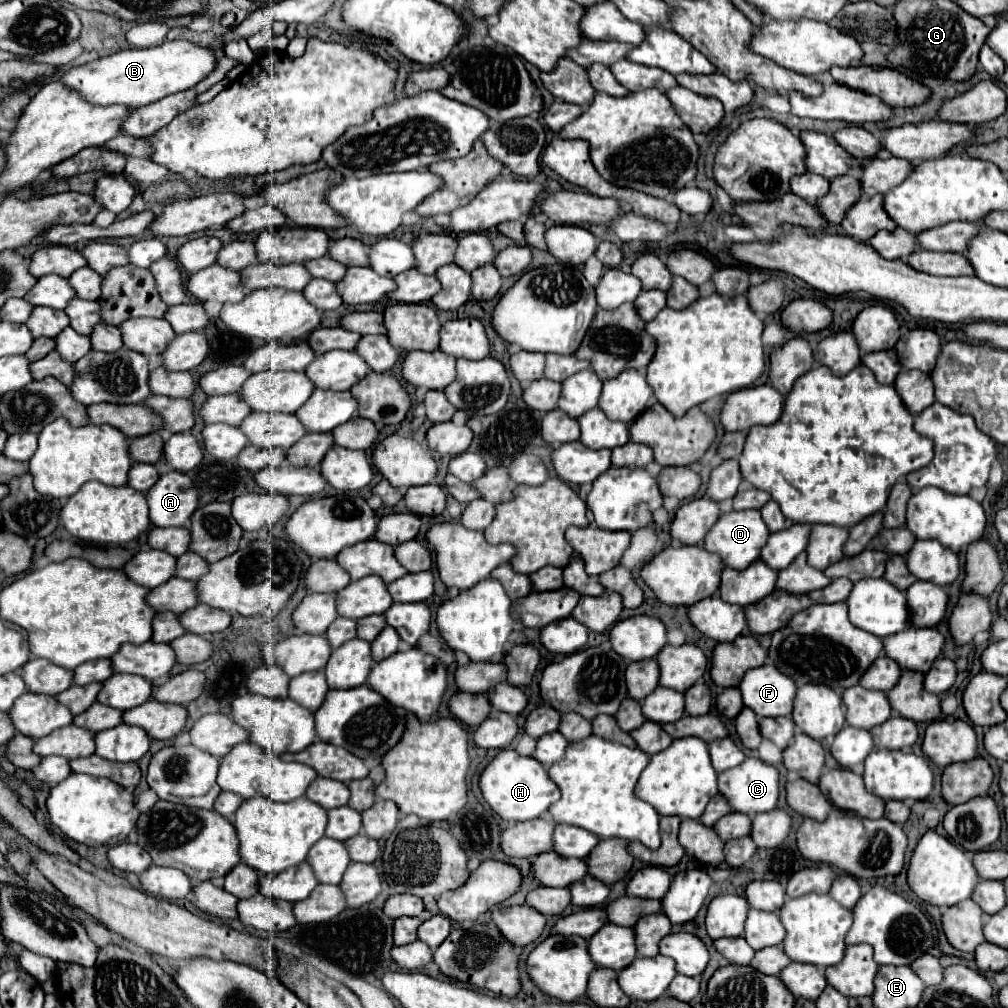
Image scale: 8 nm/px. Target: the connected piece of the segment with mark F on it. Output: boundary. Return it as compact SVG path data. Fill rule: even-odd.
M768 663L758 669L750 669L740 685L744 705L750 707L758 717L780 717L792 715L796 699L796 683L778 673L778 669Z

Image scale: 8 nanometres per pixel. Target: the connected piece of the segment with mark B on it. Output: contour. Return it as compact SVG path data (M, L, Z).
M166 41L148 49L124 49L114 55L68 69L60 83L74 89L84 101L92 105L124 105L138 109L150 105L166 95L192 89L216 67L216 57L210 47L200 47L188 41Z

